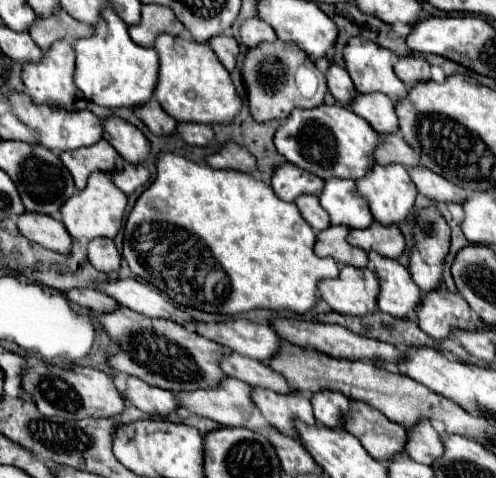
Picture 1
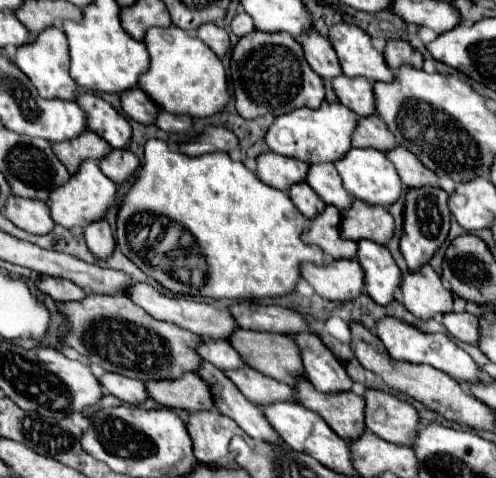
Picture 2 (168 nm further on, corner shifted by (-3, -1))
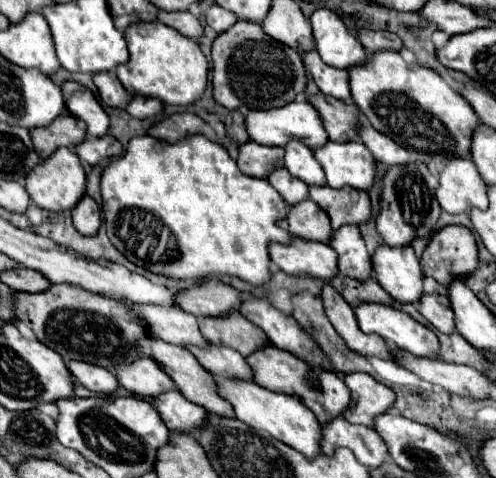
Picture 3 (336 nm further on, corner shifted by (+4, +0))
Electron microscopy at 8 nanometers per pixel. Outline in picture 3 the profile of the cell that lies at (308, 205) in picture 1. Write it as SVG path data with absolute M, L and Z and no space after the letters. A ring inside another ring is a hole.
M278 168L268 176L268 182L278 190L278 194L286 200L286 204L296 204L300 200L308 198L308 186L300 182L300 178L294 178L288 170Z

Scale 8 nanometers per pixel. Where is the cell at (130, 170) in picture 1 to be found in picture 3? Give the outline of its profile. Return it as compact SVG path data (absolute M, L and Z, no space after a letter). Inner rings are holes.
M104 134L100 138L86 138L84 142L74 146L74 152L84 164L102 164L112 158L118 158L124 148L114 136Z

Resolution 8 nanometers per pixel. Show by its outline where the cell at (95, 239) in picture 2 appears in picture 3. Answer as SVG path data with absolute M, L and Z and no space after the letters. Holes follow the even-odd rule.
M84 194L82 200L84 202L76 204L76 208L72 208L72 220L74 220L74 226L82 230L84 236L92 236L100 228L100 208L94 202L94 198L88 194Z

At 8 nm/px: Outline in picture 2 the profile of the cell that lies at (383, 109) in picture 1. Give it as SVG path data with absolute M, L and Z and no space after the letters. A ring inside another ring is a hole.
M339 75L333 79L333 89L339 101L359 117L371 117L377 113L373 83L367 79L347 79L345 75Z

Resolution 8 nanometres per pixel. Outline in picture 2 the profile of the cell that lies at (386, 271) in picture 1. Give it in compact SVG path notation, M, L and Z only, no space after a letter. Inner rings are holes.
M363 239L359 241L357 259L367 273L367 295L379 305L395 301L395 293L403 283L403 271L391 257L389 249Z

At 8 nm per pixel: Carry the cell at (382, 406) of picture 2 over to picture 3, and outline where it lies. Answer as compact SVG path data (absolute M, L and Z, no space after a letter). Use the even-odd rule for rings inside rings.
M352 372L344 382L350 388L350 406L344 410L344 418L352 424L372 426L372 418L386 412L396 400L392 388L374 380L366 372Z

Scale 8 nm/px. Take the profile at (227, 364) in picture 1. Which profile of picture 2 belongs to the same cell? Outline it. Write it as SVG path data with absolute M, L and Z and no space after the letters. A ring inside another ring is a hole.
M205 339L203 347L199 349L199 355L203 355L205 361L213 363L221 371L231 371L231 369L245 367L245 361L231 347L231 343L211 343L209 339Z

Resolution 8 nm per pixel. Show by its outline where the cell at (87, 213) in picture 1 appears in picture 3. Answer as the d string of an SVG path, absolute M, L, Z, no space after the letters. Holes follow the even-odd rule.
M60 148L60 150L56 150L56 154L50 154L34 170L28 172L28 176L24 180L24 188L30 196L30 200L44 210L52 210L52 212L72 210L84 194L86 172L70 148Z

